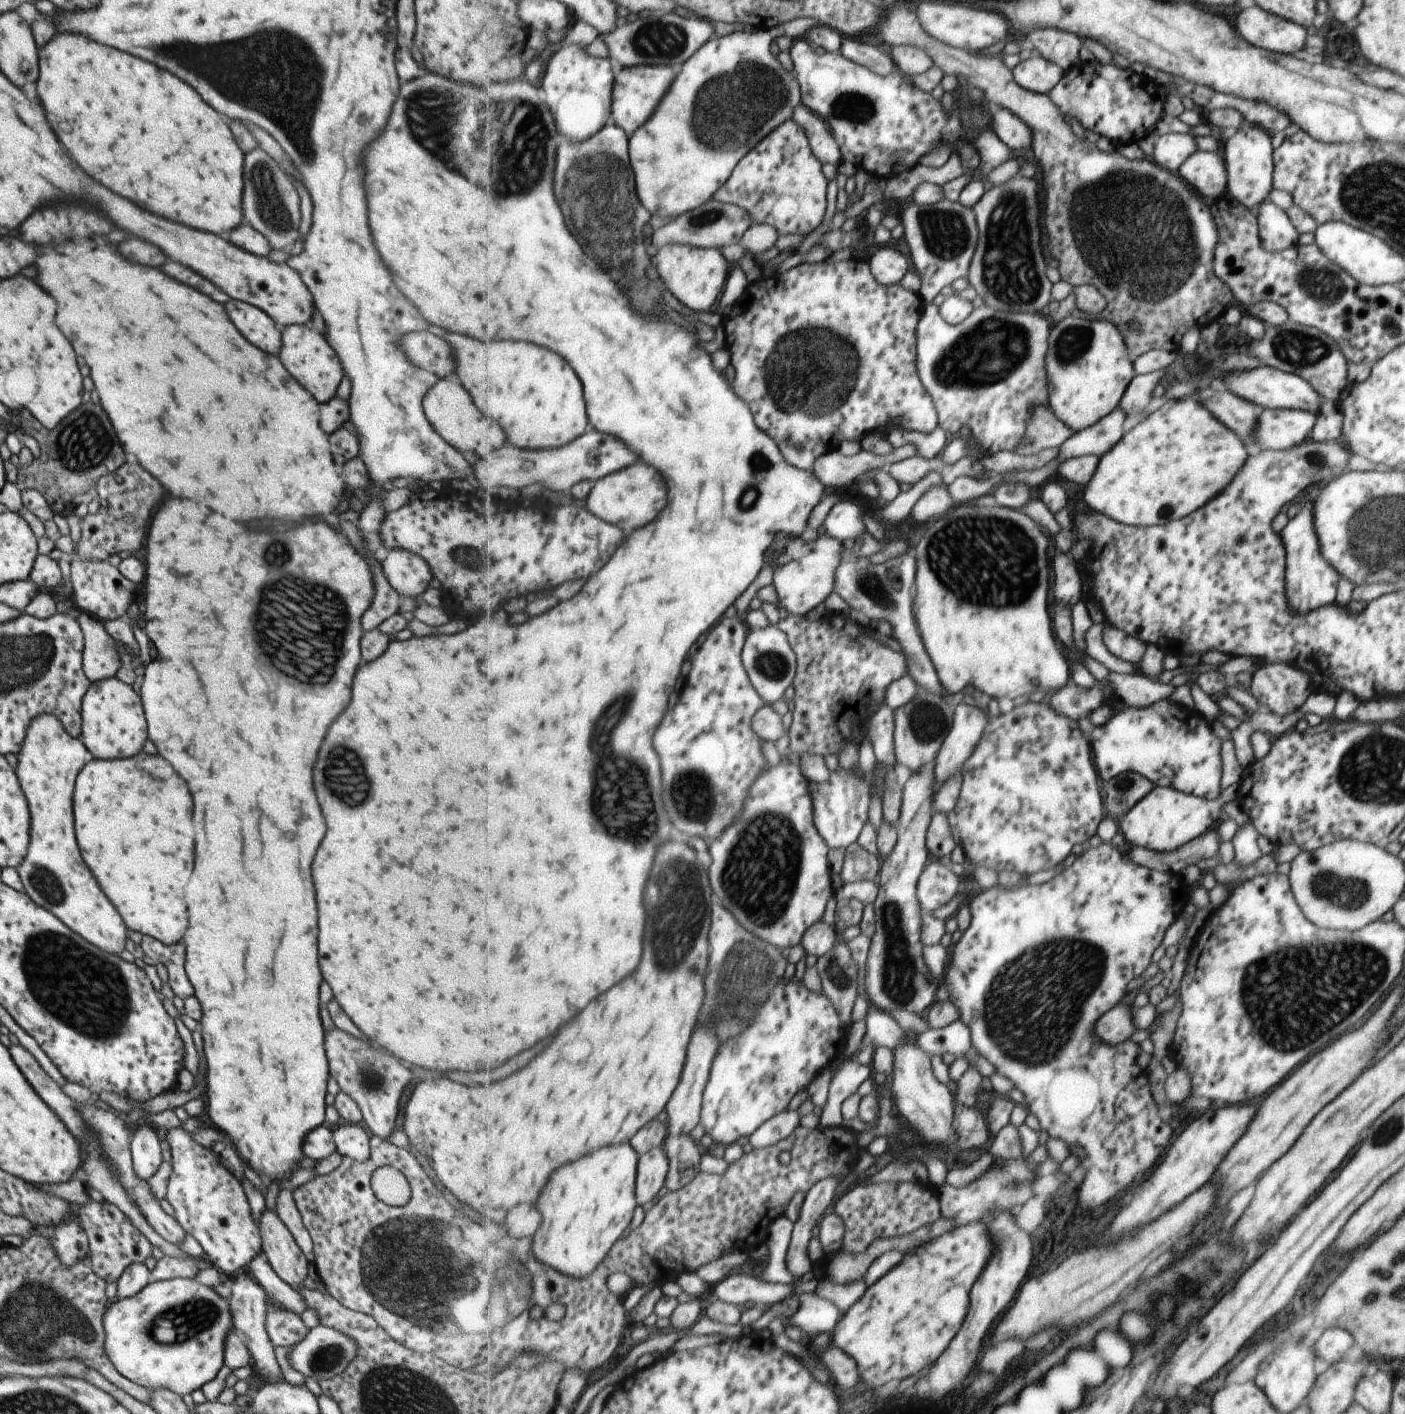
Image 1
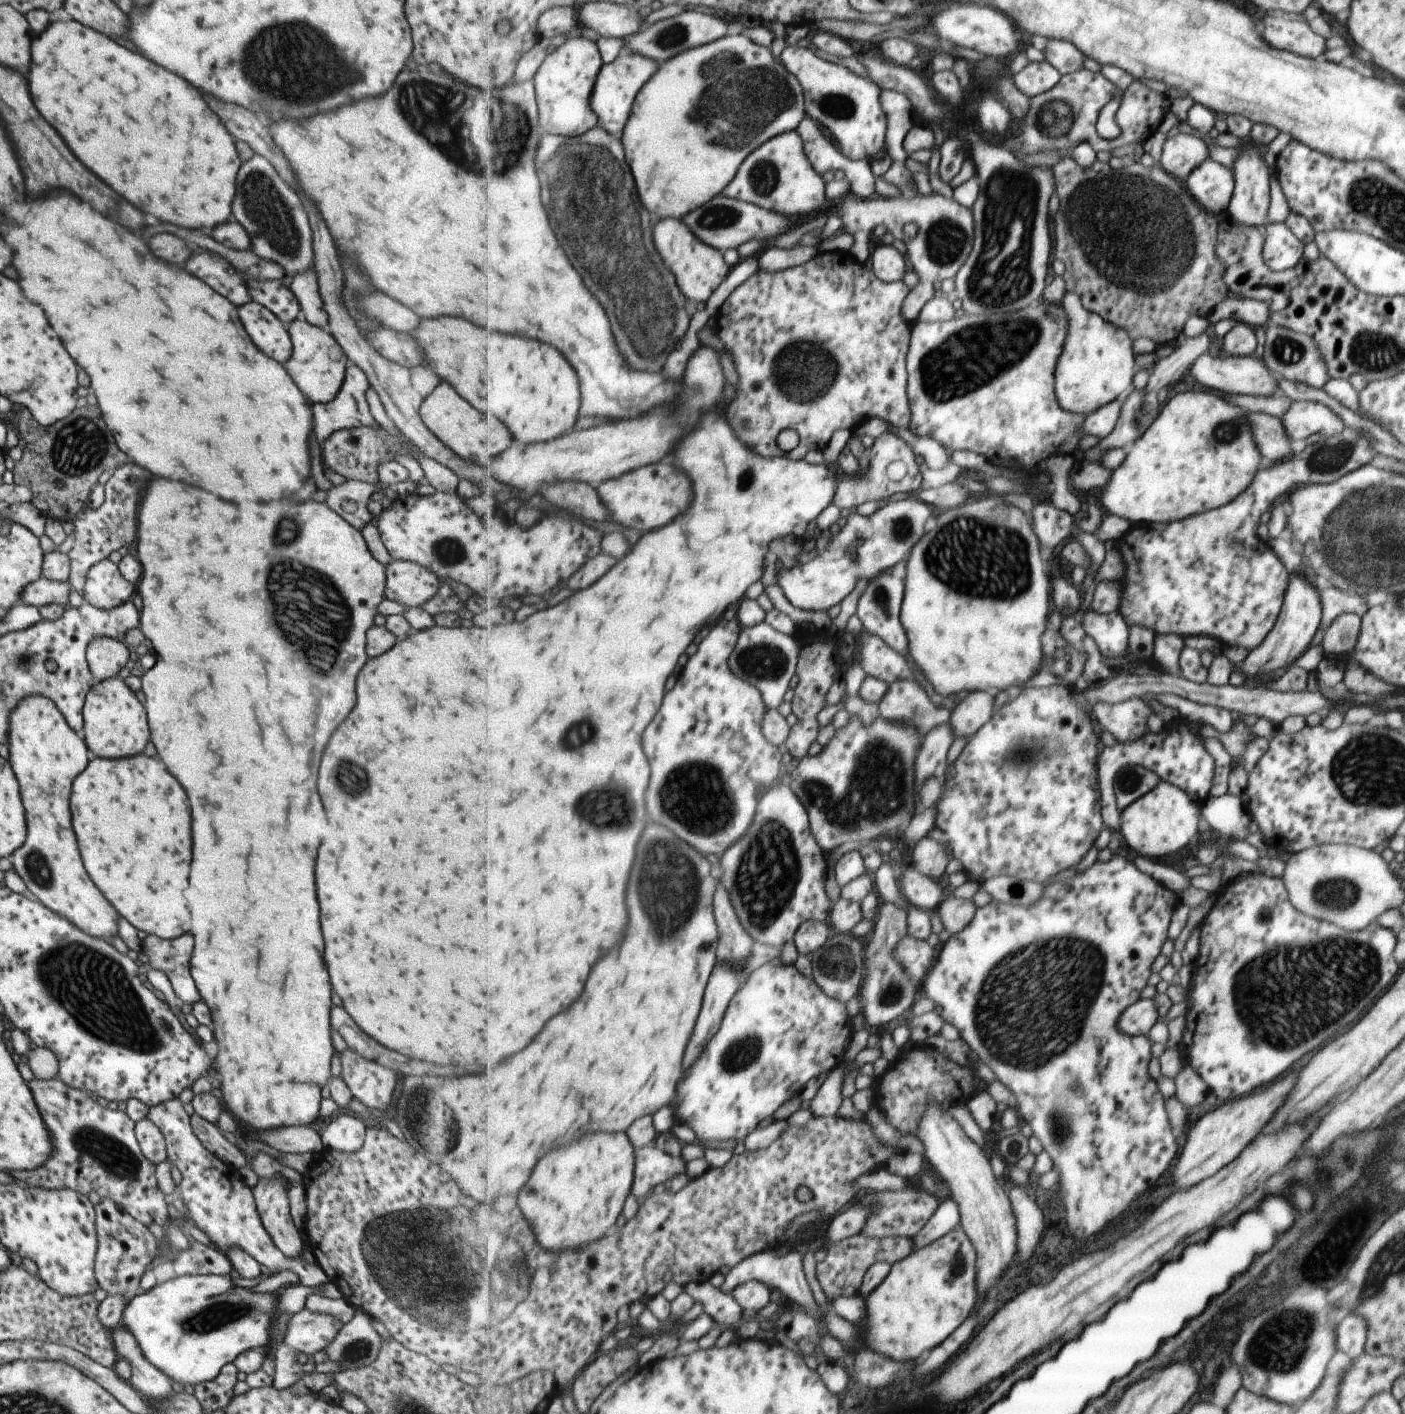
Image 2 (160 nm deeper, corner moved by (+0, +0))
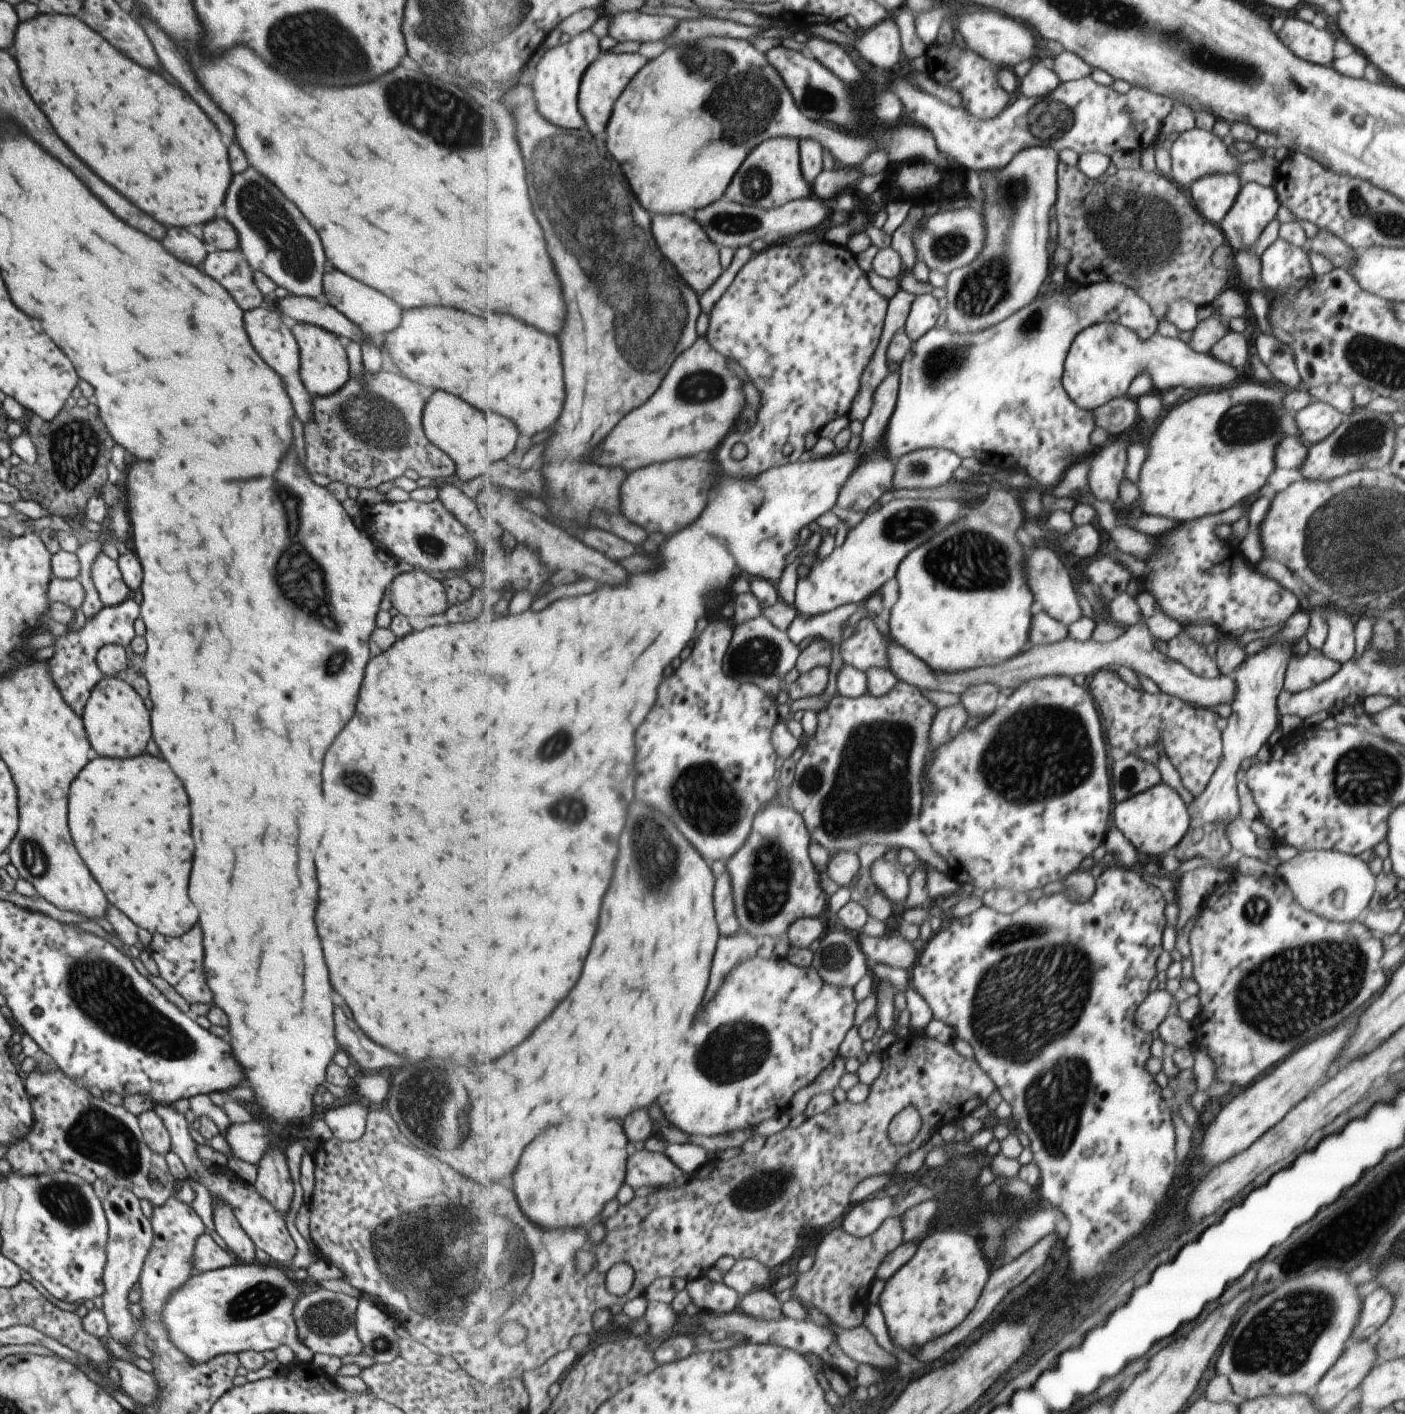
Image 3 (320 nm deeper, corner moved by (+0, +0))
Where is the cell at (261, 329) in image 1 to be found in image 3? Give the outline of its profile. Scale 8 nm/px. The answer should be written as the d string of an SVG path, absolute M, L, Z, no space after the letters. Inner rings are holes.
M259 307L249 309L243 314L243 328L247 332L247 338L255 352L261 356L261 360L281 378L285 392L291 400L291 406L295 414L299 416L301 423L307 422L312 417L312 396L305 390L299 376L299 351L292 332L279 319L275 310L264 310Z

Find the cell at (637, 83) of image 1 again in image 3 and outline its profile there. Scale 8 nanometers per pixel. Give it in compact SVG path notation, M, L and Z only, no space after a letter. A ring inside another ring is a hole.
M602 51L599 58L586 70L580 86L578 105L579 110L585 117L586 128L593 133L593 136L599 137L601 140L606 140L607 125L610 123L616 100L629 86L631 79L649 61L642 55L642 52L637 54Z

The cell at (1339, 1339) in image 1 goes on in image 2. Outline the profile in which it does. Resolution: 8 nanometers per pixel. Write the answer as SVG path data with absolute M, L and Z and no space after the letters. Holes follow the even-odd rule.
M1349 1313L1337 1324L1337 1330L1335 1330L1337 1350L1353 1361L1365 1350L1366 1329L1367 1324L1363 1317Z

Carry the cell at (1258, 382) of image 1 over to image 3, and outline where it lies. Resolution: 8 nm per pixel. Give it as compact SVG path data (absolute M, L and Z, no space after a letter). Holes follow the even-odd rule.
M1099 323L1080 332L1071 345L1065 365L1062 383L1068 395L1075 404L1090 411L1124 397L1133 380L1141 374L1149 376L1152 390L1158 394L1177 387L1185 390L1226 387L1237 376L1233 367L1212 359L1207 353L1195 352L1180 339L1154 332L1143 340L1135 329L1119 323Z

